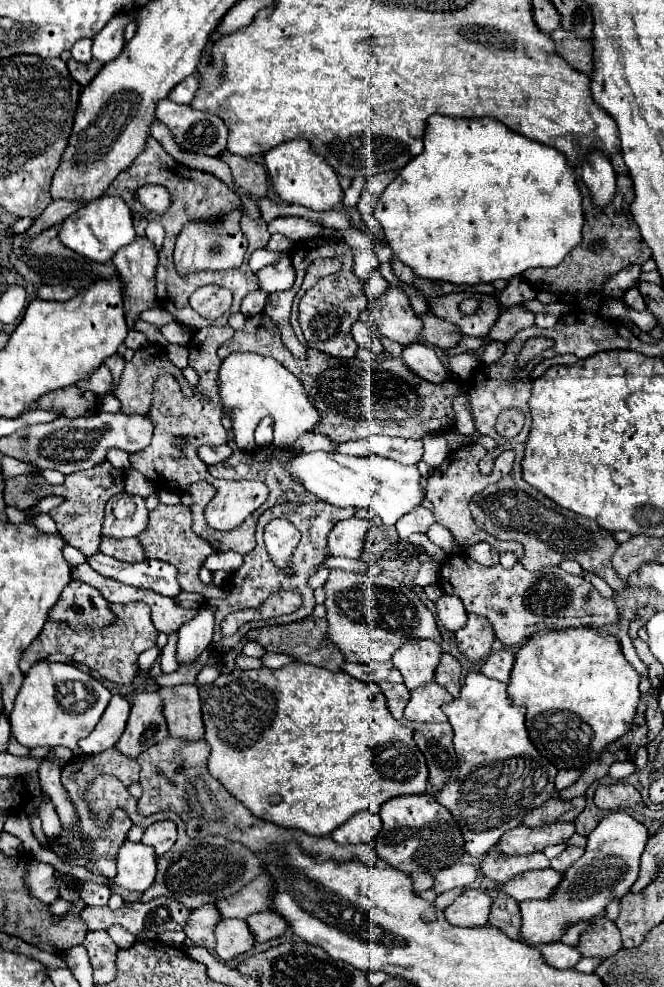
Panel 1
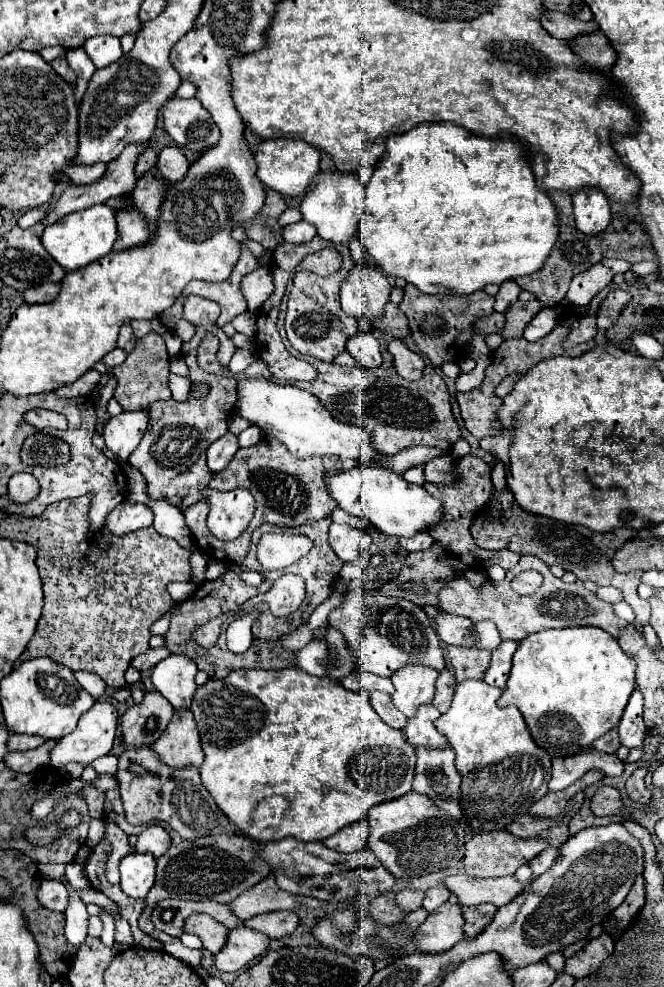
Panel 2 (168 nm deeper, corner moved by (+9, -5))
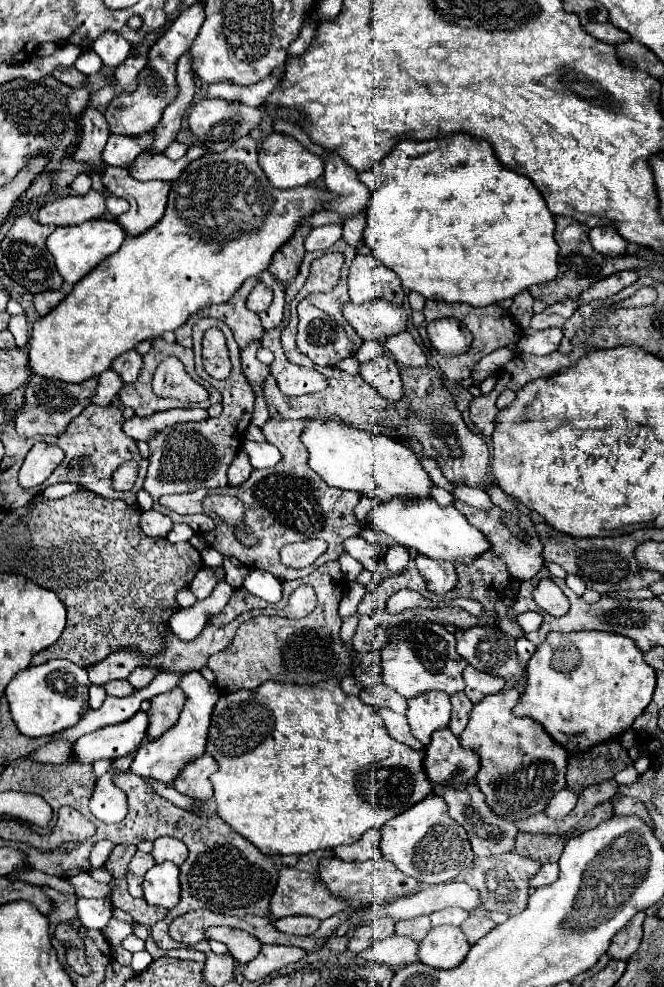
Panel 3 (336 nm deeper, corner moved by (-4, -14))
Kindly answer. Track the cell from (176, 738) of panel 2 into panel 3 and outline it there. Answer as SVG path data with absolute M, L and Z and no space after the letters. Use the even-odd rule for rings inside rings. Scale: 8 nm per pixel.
M205 752L201 758L197 758L197 762L191 762L189 766L185 766L185 770L181 770L181 774L177 776L177 782L173 782L173 786L181 794L187 794L191 798L211 800L213 786L211 786L209 776L217 770L219 770L217 762L213 760L211 754Z

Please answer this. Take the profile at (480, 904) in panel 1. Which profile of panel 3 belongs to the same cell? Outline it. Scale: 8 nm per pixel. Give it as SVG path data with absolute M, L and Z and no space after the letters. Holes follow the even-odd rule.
M435 926L419 944L419 960L427 966L449 970L465 960L469 948L459 926Z

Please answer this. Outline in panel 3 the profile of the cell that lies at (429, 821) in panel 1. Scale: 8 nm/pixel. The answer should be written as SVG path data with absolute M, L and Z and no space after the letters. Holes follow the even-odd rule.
M435 794L417 802L417 806L411 806L409 810L405 810L405 814L391 818L381 828L381 850L383 856L393 862L403 874L413 876L423 884L451 882L463 870L467 870L475 858L467 840L467 832L449 818L445 800Z

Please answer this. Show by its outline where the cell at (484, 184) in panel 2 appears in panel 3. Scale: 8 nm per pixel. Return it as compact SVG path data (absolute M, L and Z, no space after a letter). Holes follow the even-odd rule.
M469 134L441 136L441 138L433 138L433 140L423 140L423 142L403 140L391 150L391 154L385 160L381 160L373 168L373 172L377 172L381 184L373 192L371 202L369 202L367 226L365 226L365 232L363 232L363 240L373 250L373 254L399 276L403 288L415 290L415 292L423 294L425 298L437 298L437 300L445 300L445 302L465 302L465 304L471 304L471 306L489 306L489 304L501 302L505 298L513 298L533 284L551 282L557 276L559 246L553 238L553 234L555 234L553 214L547 210L547 204L545 204L541 192L535 188L535 184L527 176L515 174L513 170L505 168L497 160L497 156L493 154L491 146L485 140L479 140L479 138L469 136Z

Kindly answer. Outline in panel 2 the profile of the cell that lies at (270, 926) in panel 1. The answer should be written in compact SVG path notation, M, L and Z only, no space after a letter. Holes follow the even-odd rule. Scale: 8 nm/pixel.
M272 911L248 919L246 927L280 939L284 935L290 935L298 927L298 915L294 911Z

